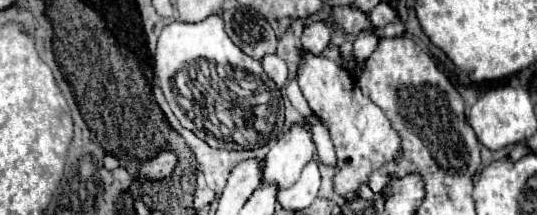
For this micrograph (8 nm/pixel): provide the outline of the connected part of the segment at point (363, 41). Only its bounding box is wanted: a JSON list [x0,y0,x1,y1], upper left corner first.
[353,32,379,76]

